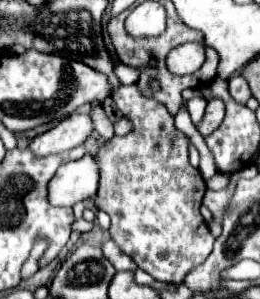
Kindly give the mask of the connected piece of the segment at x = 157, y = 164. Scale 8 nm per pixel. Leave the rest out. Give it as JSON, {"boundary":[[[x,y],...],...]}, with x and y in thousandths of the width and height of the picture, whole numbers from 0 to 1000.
{"boundary":[[[531,284],[462,288],[435,324],[477,391],[508,405],[508,438],[477,458],[431,458],[400,492],[385,492],[369,518],[385,552],[385,632],[362,659],[369,692],[423,719],[431,799],[523,873],[538,900],[608,940],[700,946],[738,893],[792,873],[823,813],[823,793],[769,719],[792,612],[769,572],[723,538],[731,465],[669,425],[669,391],[646,378],[646,365],[631,365],[631,351],[615,351],[615,338],[592,324],[562,324]]]}

